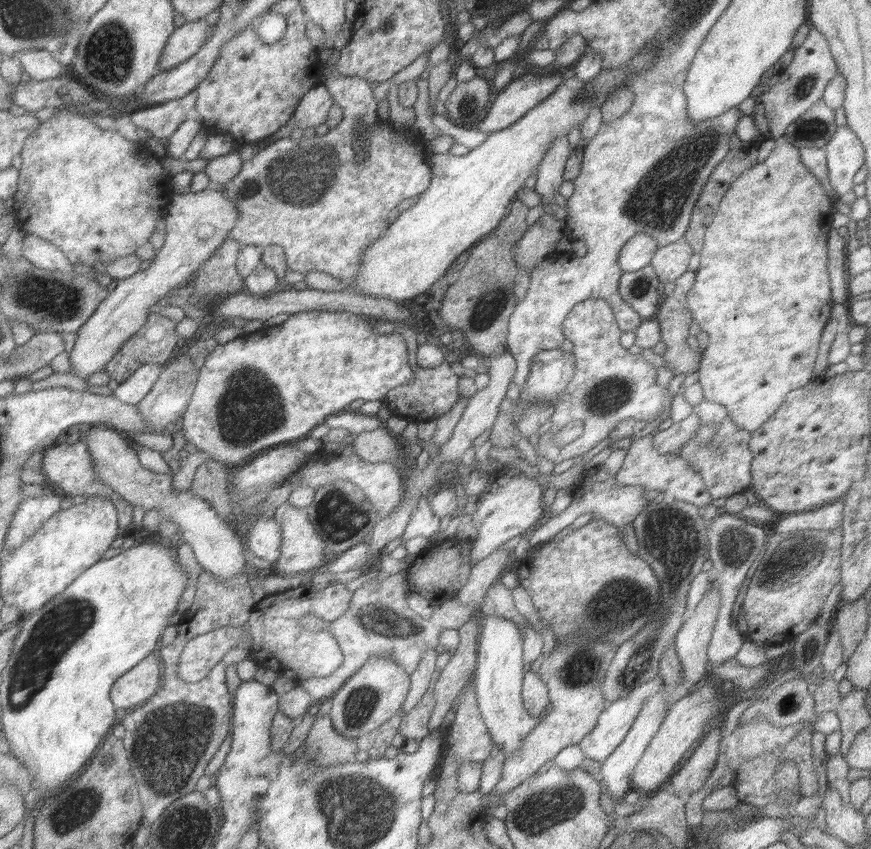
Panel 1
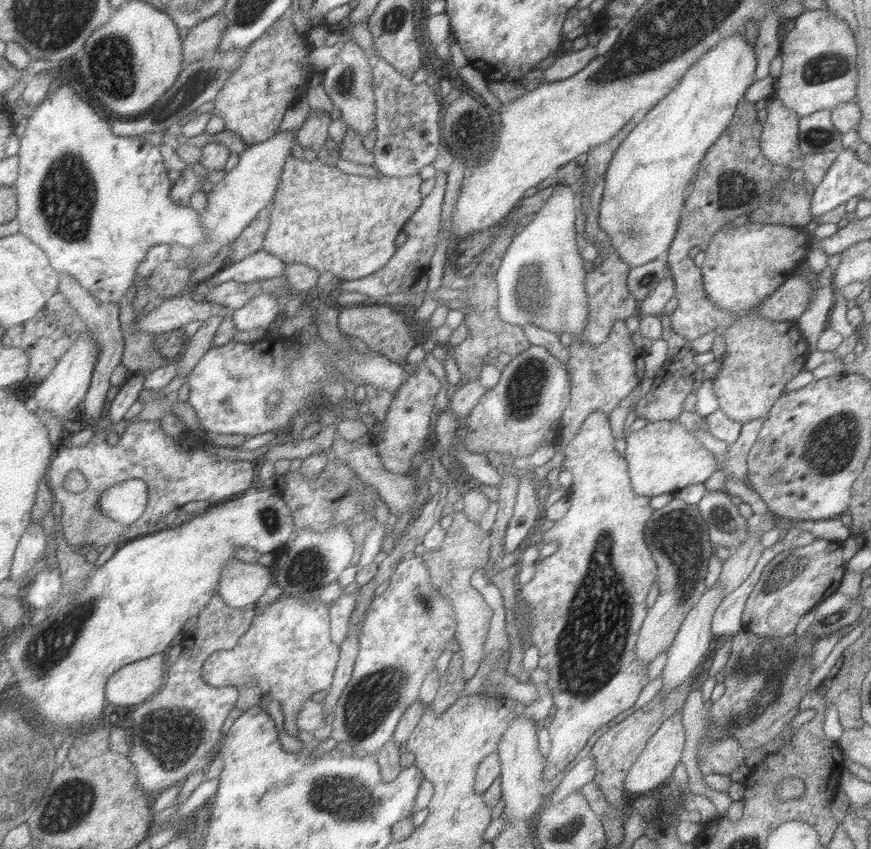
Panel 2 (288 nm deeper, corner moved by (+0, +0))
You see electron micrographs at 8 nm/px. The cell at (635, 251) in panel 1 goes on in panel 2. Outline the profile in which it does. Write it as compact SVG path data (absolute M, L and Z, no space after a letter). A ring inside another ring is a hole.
M743 34L721 40L689 68L673 92L659 100L657 108L619 146L605 174L607 188L599 224L631 268L651 264L671 248L697 166L731 124L739 100L755 82L753 72L755 52L745 44Z

